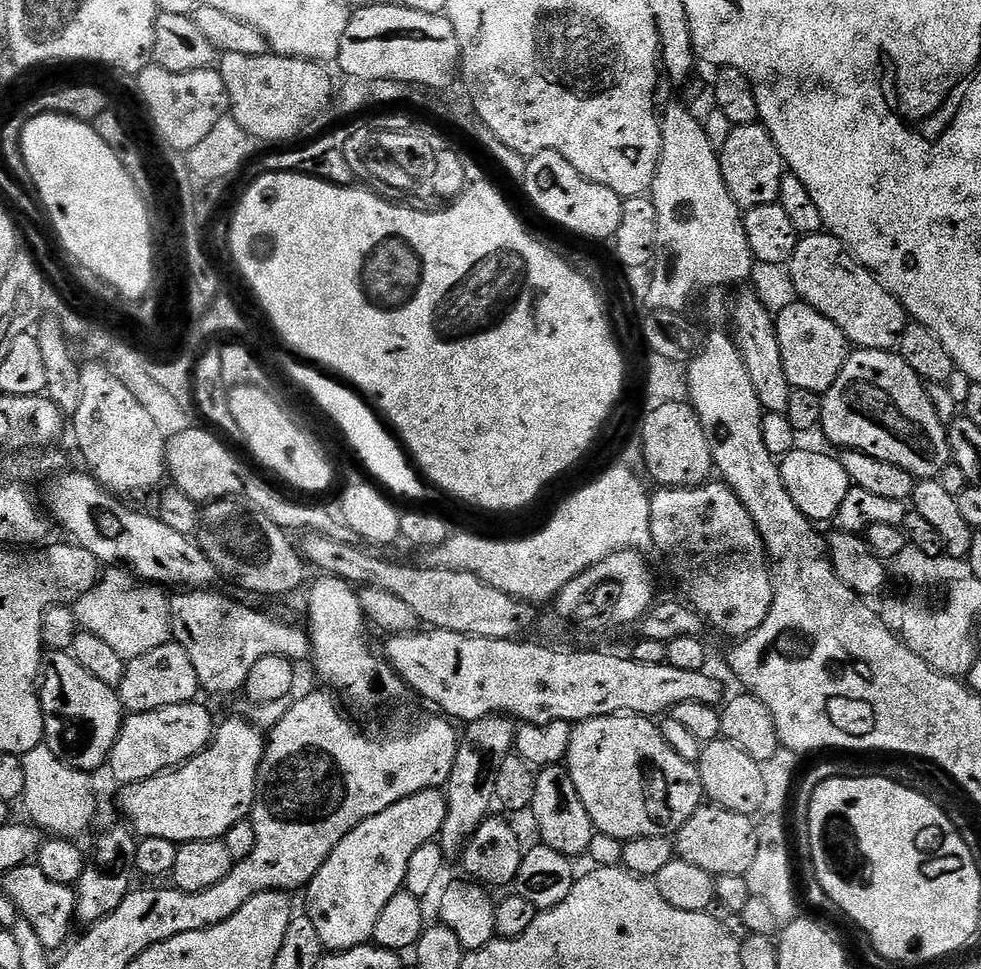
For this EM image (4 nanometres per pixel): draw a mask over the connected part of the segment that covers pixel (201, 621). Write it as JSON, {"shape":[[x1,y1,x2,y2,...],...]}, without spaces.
{"shape":[[184,590,170,600,172,640,190,654,190,662,194,662,194,670,198,670,200,687,205,693,213,692,216,696,239,693,246,678,250,678,250,670,267,656,281,656,299,662,313,655,309,633,303,627,291,628,216,591]]}

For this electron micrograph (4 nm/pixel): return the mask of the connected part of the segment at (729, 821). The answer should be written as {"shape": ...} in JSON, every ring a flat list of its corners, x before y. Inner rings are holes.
{"shape":[[711,802,701,803,690,818,675,833,676,856,690,862,690,866,698,866,698,870,706,870,714,877,734,875,747,877,754,857,758,854,758,838,760,832,751,815,743,812,731,812]]}

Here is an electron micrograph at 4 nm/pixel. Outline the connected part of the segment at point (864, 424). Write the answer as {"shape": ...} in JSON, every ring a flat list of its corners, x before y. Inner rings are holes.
{"shape":[[866,348,856,350,849,355,848,360,842,366,842,374,838,374,838,378,834,382,834,386,830,386,830,390,823,393,822,399,822,418,820,419,820,428,824,436,832,444,837,444,837,449,851,450,854,452,865,452,874,458,878,458,882,462,890,462,894,466,902,466,902,470,906,470,911,476,917,478,936,478,939,477,940,471,952,459,950,450,948,449,948,430,947,427,939,420,939,414,931,404,930,398,927,396,925,381,914,374,914,370,910,370,910,366,906,366,904,359,892,350,881,350,878,348]]}

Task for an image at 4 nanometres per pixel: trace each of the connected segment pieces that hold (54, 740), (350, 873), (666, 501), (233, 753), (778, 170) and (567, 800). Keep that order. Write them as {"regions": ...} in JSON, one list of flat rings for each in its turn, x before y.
{"regions":[[[71,651,67,652,48,652,42,660,42,675,38,681,38,691,40,693,40,709,44,715,44,743,48,745,50,750,54,750,54,754,58,754,58,758,62,758,62,762,66,762,66,766,74,766,83,772,99,773,99,768,103,769,108,763,108,755,112,753,114,742,120,733,120,727,123,726,126,713,122,705,120,705,120,693,115,688,106,686,106,682,98,682,98,678,94,678,94,674,89,674,87,670,82,670,82,666,78,666,78,662,74,662]],[[427,788,402,802,394,802,382,814,366,818,326,858,324,865,306,885,308,908,306,914,318,930,325,949,329,953,345,952,369,943,378,923,378,914,401,892,406,878,406,866,410,866,410,854,418,846,431,844,437,839,446,822,448,802,443,791]],[[705,482,697,488,661,487,656,490,660,492,651,493,652,548,664,555,673,582,692,603,691,611,697,617,704,616,706,623,713,624,728,636,747,638,751,632,758,630,758,626,762,626,772,605,772,574,766,563,764,540,752,515,727,484,712,483]],[[228,720,224,725,215,729,212,742,204,751,196,755,193,760,188,760,181,764,175,770,161,772,159,776,151,776,149,780,141,780,138,784,126,784,119,789,120,791,120,808,124,811,123,819,130,825,133,833,137,837,143,838,166,838,172,840,177,846,190,842,191,840,219,840,226,834,226,830,230,830,230,826,234,826,237,822,245,819,251,813,252,803,256,800,256,779,258,778,258,770,260,763,264,757,264,746,266,743,265,733,259,732,252,724,247,724,244,720]],[[757,122,750,126,733,128,730,138,726,138,726,146,718,149,718,155,726,190,741,210,775,204,779,201,780,183,786,165,774,138,770,138,763,124]],[[563,763,551,764,550,767,536,772,530,816,536,819,539,843,550,850,558,850,569,858,583,857,587,853,594,835,592,819,590,814,586,814,586,806,582,806,582,798,578,798,578,790,574,790,574,782]]]}

